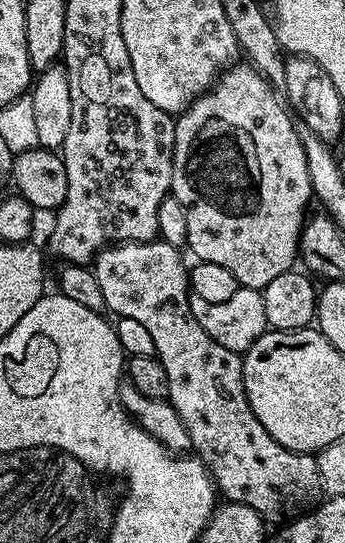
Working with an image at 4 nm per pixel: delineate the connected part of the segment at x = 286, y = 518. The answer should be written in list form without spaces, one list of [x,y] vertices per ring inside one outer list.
[[[152,240],[149,242],[116,242],[104,246],[93,259],[93,269],[97,276],[97,284],[101,288],[101,296],[105,296],[107,310],[110,313],[115,313],[115,316],[119,318],[138,320],[149,331],[149,336],[155,345],[155,357],[159,359],[159,363],[165,368],[165,376],[169,376],[169,392],[167,393],[167,398],[170,401],[171,407],[177,412],[177,416],[181,416],[181,424],[185,424],[185,428],[189,432],[191,450],[207,463],[214,481],[217,483],[218,493],[226,501],[245,504],[249,508],[253,508],[263,517],[264,523],[271,524],[271,522],[279,522],[278,524],[286,524],[288,522],[294,522],[296,518],[301,518],[304,514],[310,514],[316,506],[324,501],[325,495],[323,485],[321,484],[319,459],[315,454],[298,454],[297,452],[293,452],[289,448],[277,444],[277,440],[273,440],[273,436],[269,436],[269,432],[265,432],[261,420],[257,420],[257,416],[247,399],[245,384],[243,383],[242,357],[234,354],[229,348],[217,344],[217,340],[213,340],[213,336],[209,336],[209,332],[205,332],[205,328],[201,328],[201,324],[197,324],[197,320],[191,315],[189,270],[186,265],[183,267],[183,258],[179,254],[182,253],[176,247],[170,246],[168,242],[162,240]]]

